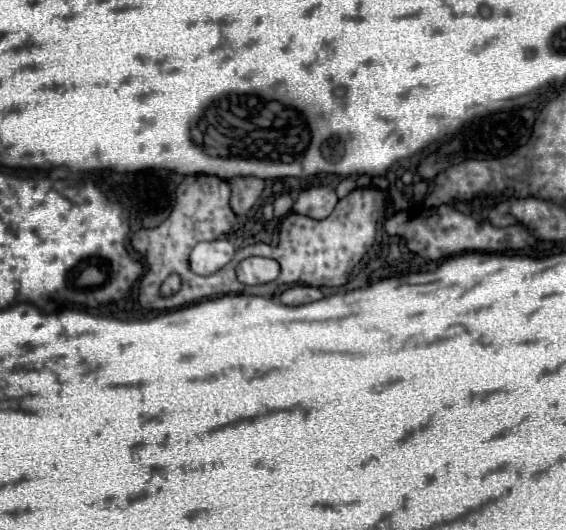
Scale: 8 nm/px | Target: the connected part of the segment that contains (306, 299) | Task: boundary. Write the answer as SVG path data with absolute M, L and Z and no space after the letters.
M292 286L286 292L280 294L280 302L286 306L302 306L302 304L310 304L314 300L320 300L322 292L318 288L312 286Z

